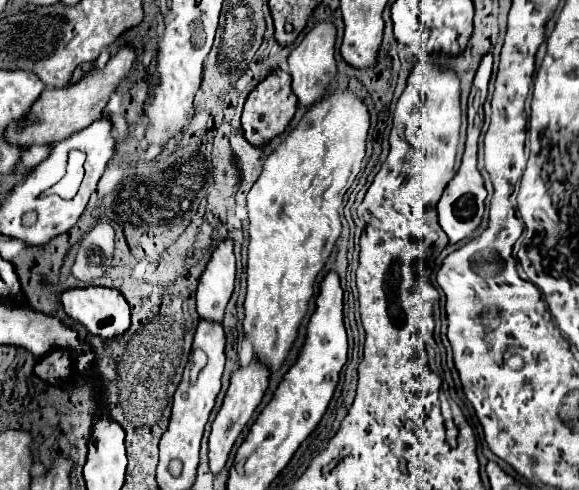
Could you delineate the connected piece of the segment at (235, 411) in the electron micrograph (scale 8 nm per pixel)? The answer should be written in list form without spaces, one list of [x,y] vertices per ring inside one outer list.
[[[252,360],[248,366],[240,366],[238,370],[232,372],[230,376],[230,386],[228,392],[224,396],[222,408],[218,410],[214,422],[212,422],[212,432],[210,432],[210,442],[208,442],[208,456],[210,456],[210,470],[212,474],[218,474],[228,460],[228,454],[236,442],[236,438],[240,436],[242,428],[246,426],[246,422],[250,420],[252,412],[256,410],[256,406],[260,404],[266,386],[268,386],[268,376],[270,376],[270,368],[266,364],[262,364],[260,360]]]

